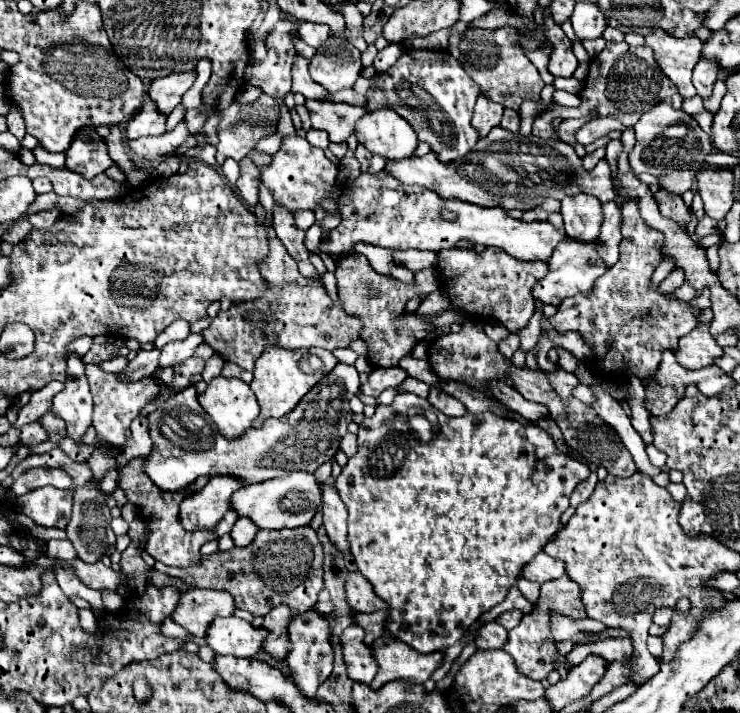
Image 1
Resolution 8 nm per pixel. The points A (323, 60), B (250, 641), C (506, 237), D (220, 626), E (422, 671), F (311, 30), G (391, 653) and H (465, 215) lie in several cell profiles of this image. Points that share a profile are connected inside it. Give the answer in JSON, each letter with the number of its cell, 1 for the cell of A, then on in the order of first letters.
{"A":1,"B":2,"C":3,"D":2,"E":4,"F":5,"G":4,"H":3}

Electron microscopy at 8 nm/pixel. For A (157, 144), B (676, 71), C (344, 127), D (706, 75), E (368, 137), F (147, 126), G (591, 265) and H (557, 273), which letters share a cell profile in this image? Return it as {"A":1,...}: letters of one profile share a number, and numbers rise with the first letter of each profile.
{"A":1,"B":2,"C":3,"D":4,"E":5,"F":6,"G":7,"H":7}

